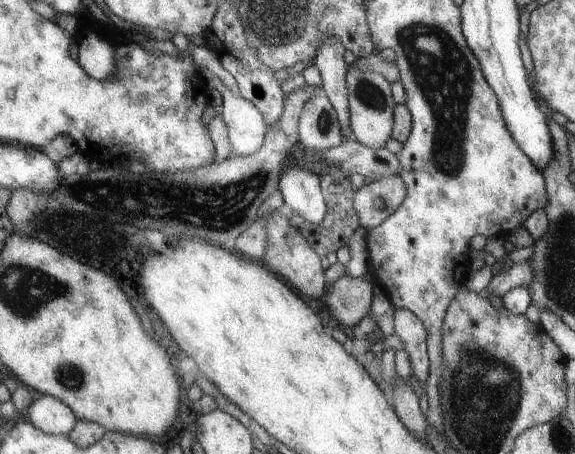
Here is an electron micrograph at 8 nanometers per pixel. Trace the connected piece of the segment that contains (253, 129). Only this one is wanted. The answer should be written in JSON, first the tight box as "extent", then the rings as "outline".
{"extent":[201,70,268,157],"outline":[[[201,70],[204,70],[209,85],[223,95],[222,117],[232,147],[230,155],[246,157],[255,154],[263,146],[268,129],[259,108],[247,99],[234,96],[209,70]]]}

